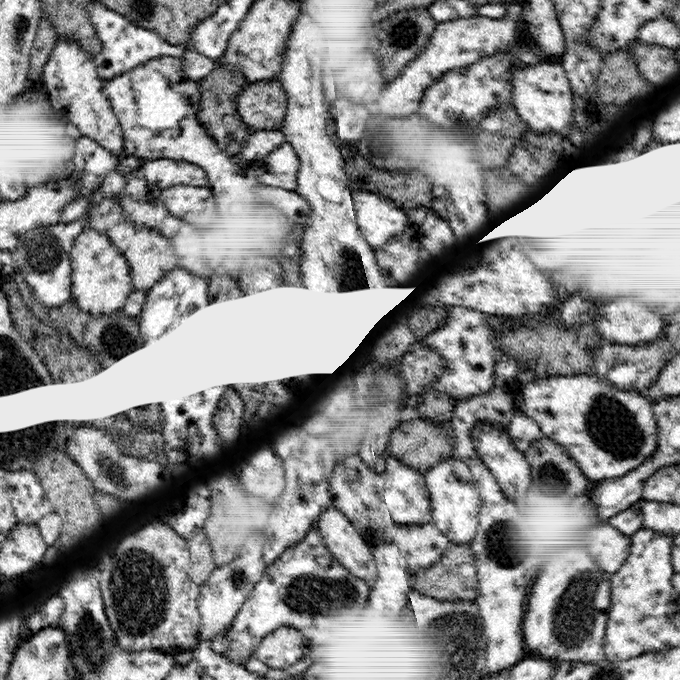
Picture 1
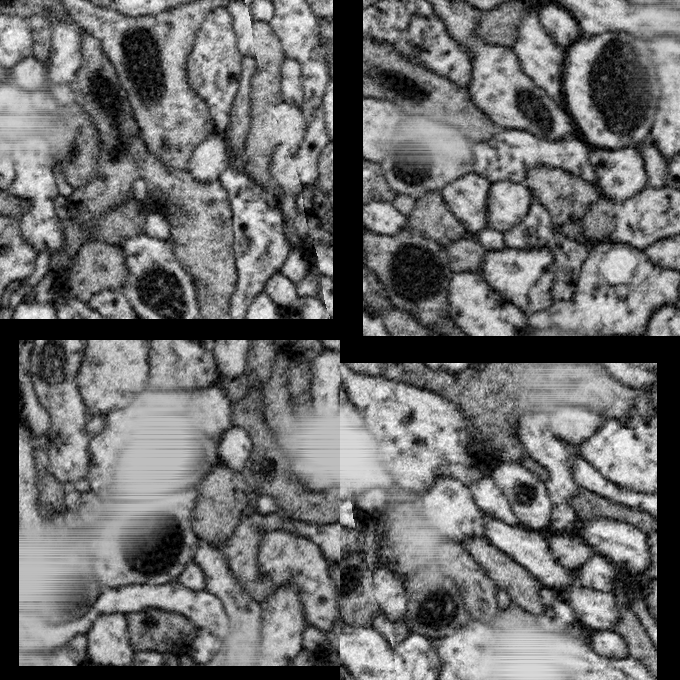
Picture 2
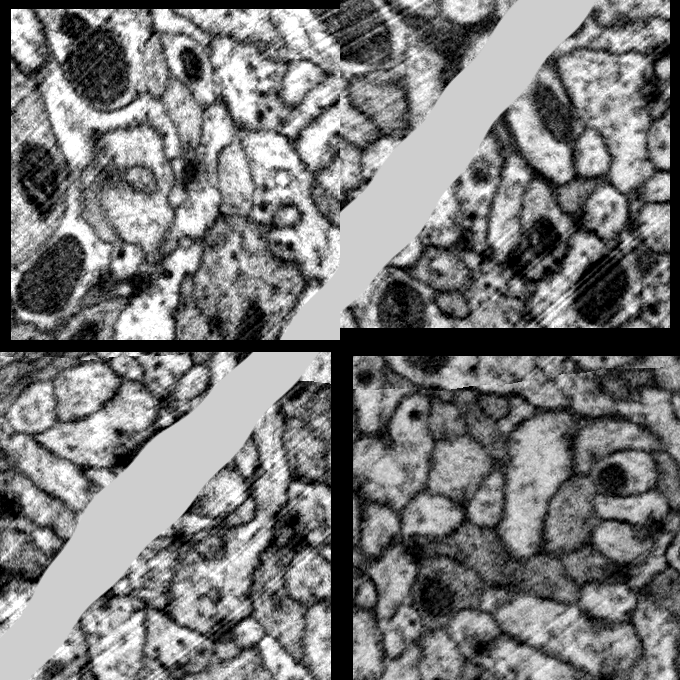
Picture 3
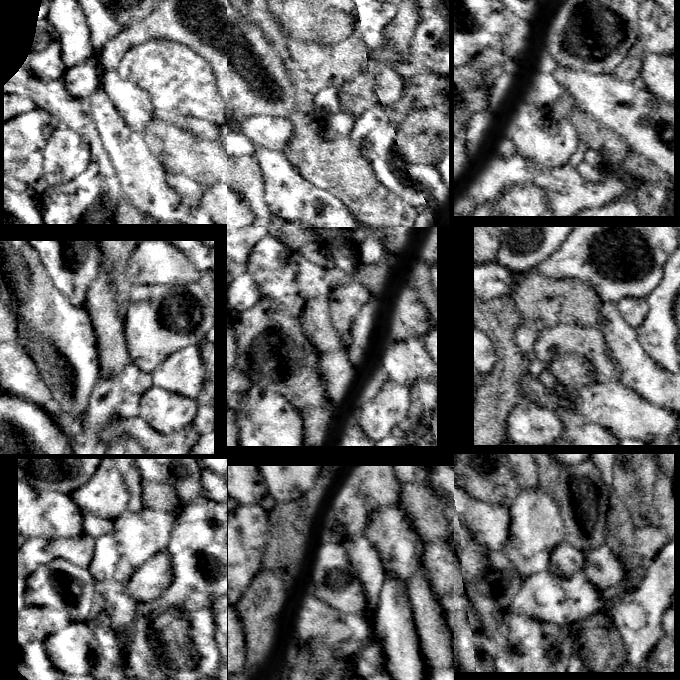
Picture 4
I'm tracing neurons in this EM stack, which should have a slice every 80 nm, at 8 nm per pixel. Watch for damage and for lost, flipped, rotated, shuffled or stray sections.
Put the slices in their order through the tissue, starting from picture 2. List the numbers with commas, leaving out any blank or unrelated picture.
2, 4, 1, 3

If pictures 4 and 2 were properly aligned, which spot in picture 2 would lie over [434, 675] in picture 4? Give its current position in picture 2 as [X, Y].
[558, 611]

